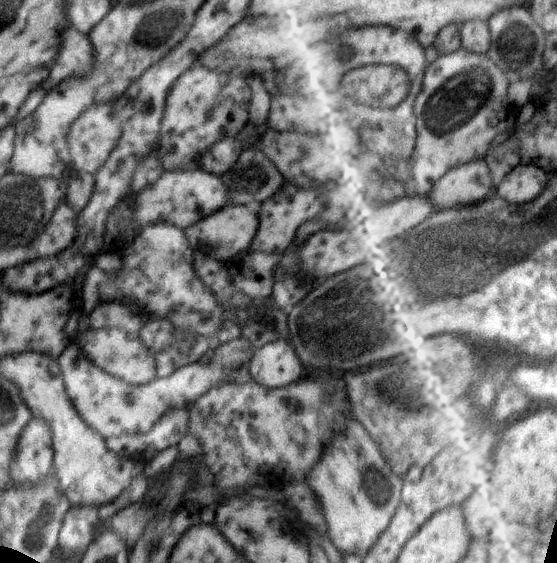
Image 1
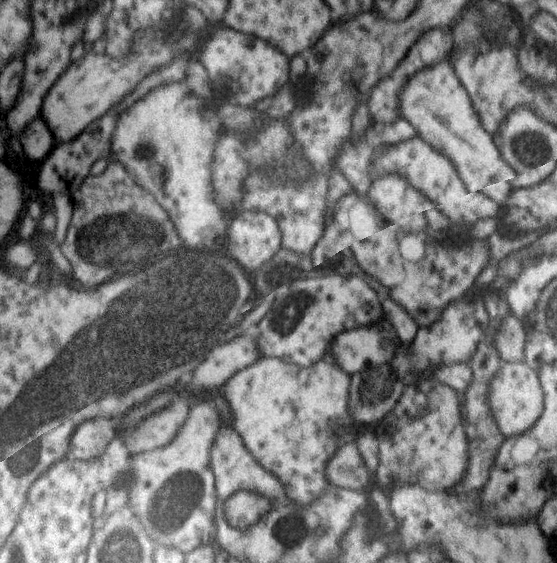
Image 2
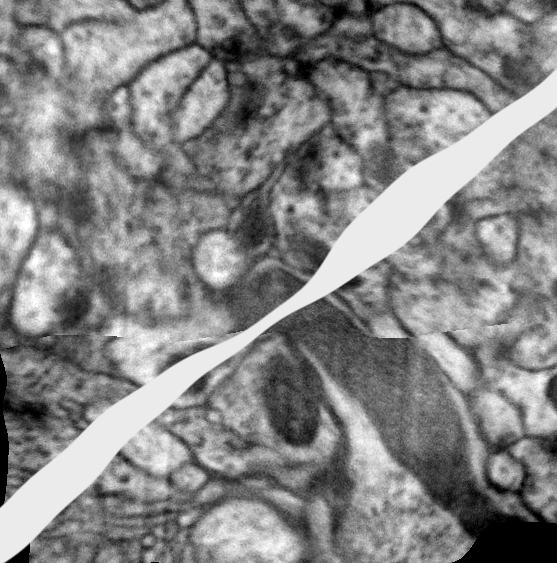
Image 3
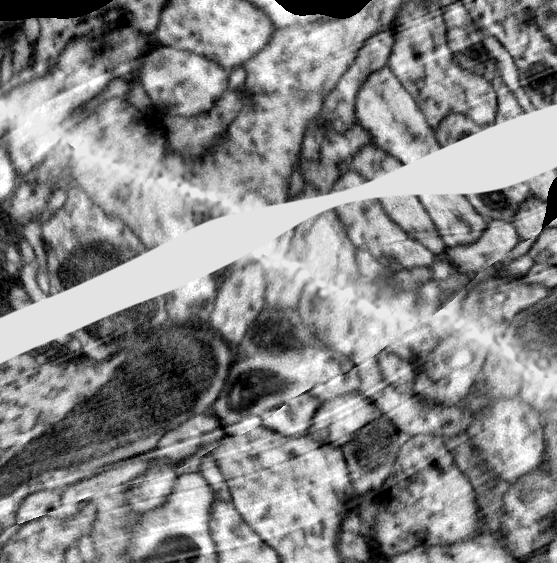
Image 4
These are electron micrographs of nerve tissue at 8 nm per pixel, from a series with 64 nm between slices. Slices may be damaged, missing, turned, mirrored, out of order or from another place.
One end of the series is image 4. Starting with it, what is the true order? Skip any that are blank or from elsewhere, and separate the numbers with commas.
4, 2, 3, 1

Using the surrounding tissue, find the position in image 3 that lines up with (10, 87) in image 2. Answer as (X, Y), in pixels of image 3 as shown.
(141, 502)

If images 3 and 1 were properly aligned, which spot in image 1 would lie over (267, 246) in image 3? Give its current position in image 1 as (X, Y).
(281, 312)

